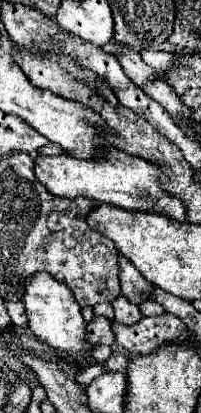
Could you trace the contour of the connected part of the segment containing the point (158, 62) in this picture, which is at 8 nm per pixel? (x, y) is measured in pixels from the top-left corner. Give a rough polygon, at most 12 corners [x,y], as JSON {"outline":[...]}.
{"outline":[[143,50],[141,58],[155,70],[171,70],[171,52]]}

